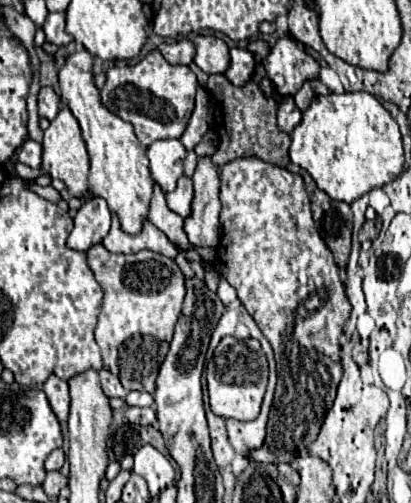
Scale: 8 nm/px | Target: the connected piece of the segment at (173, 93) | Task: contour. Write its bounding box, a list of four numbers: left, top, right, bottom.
[100,51,196,149]

